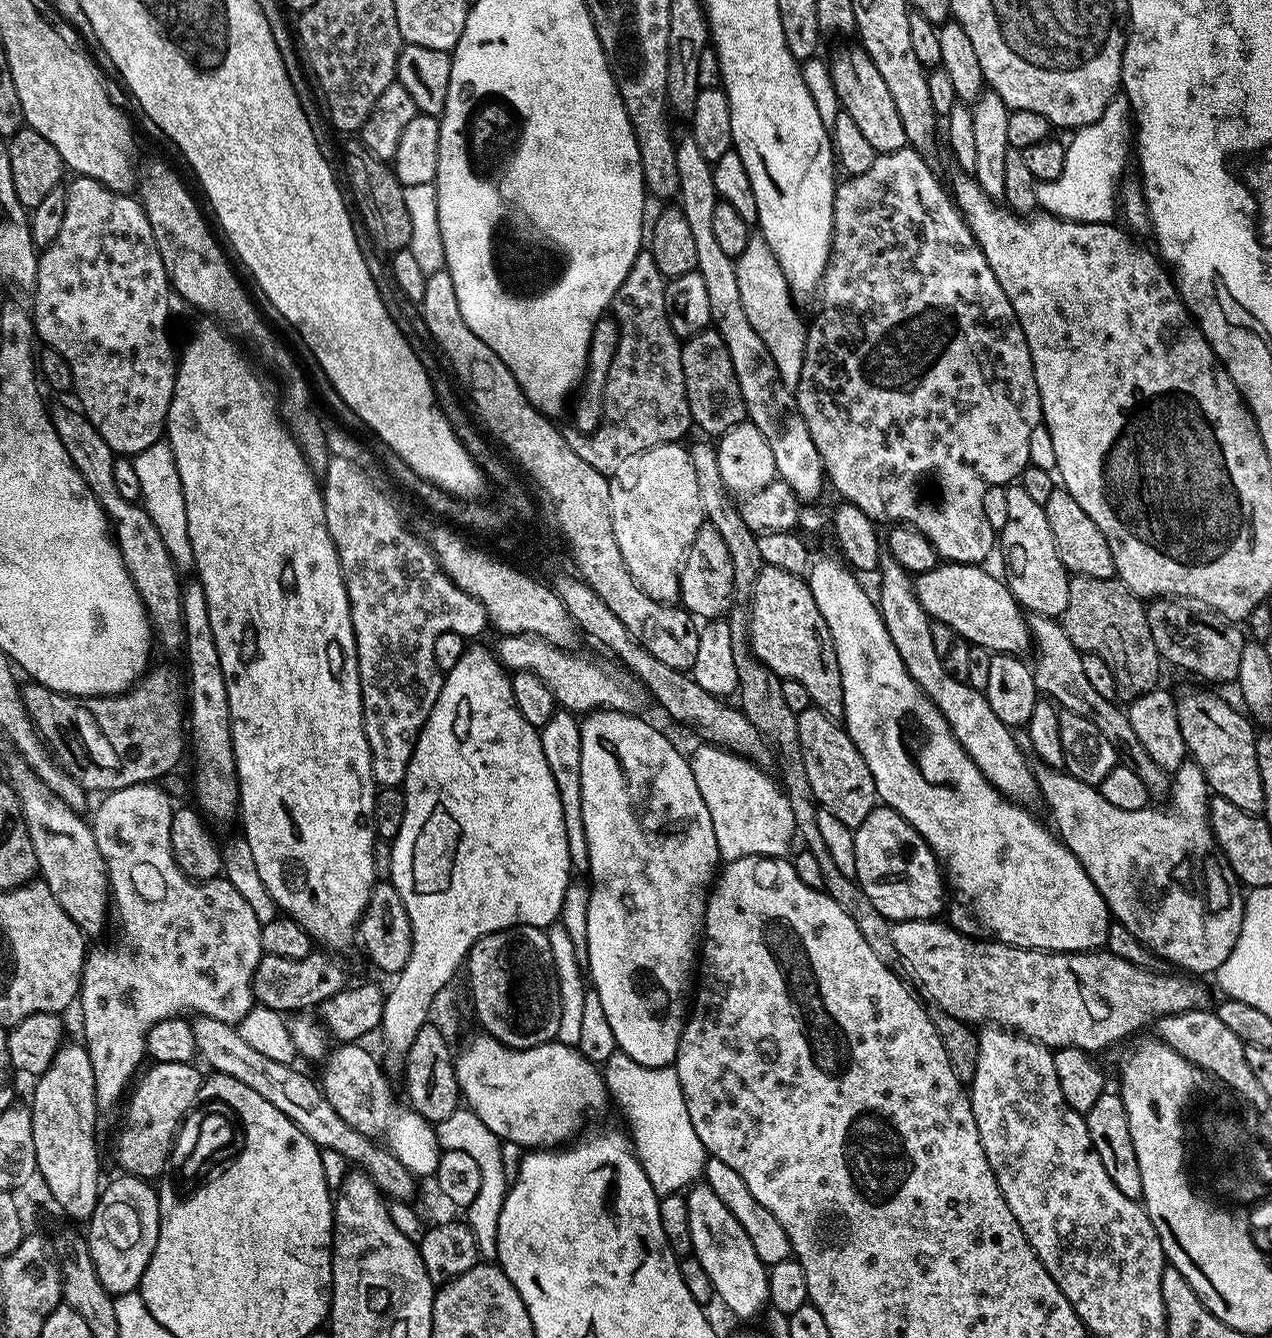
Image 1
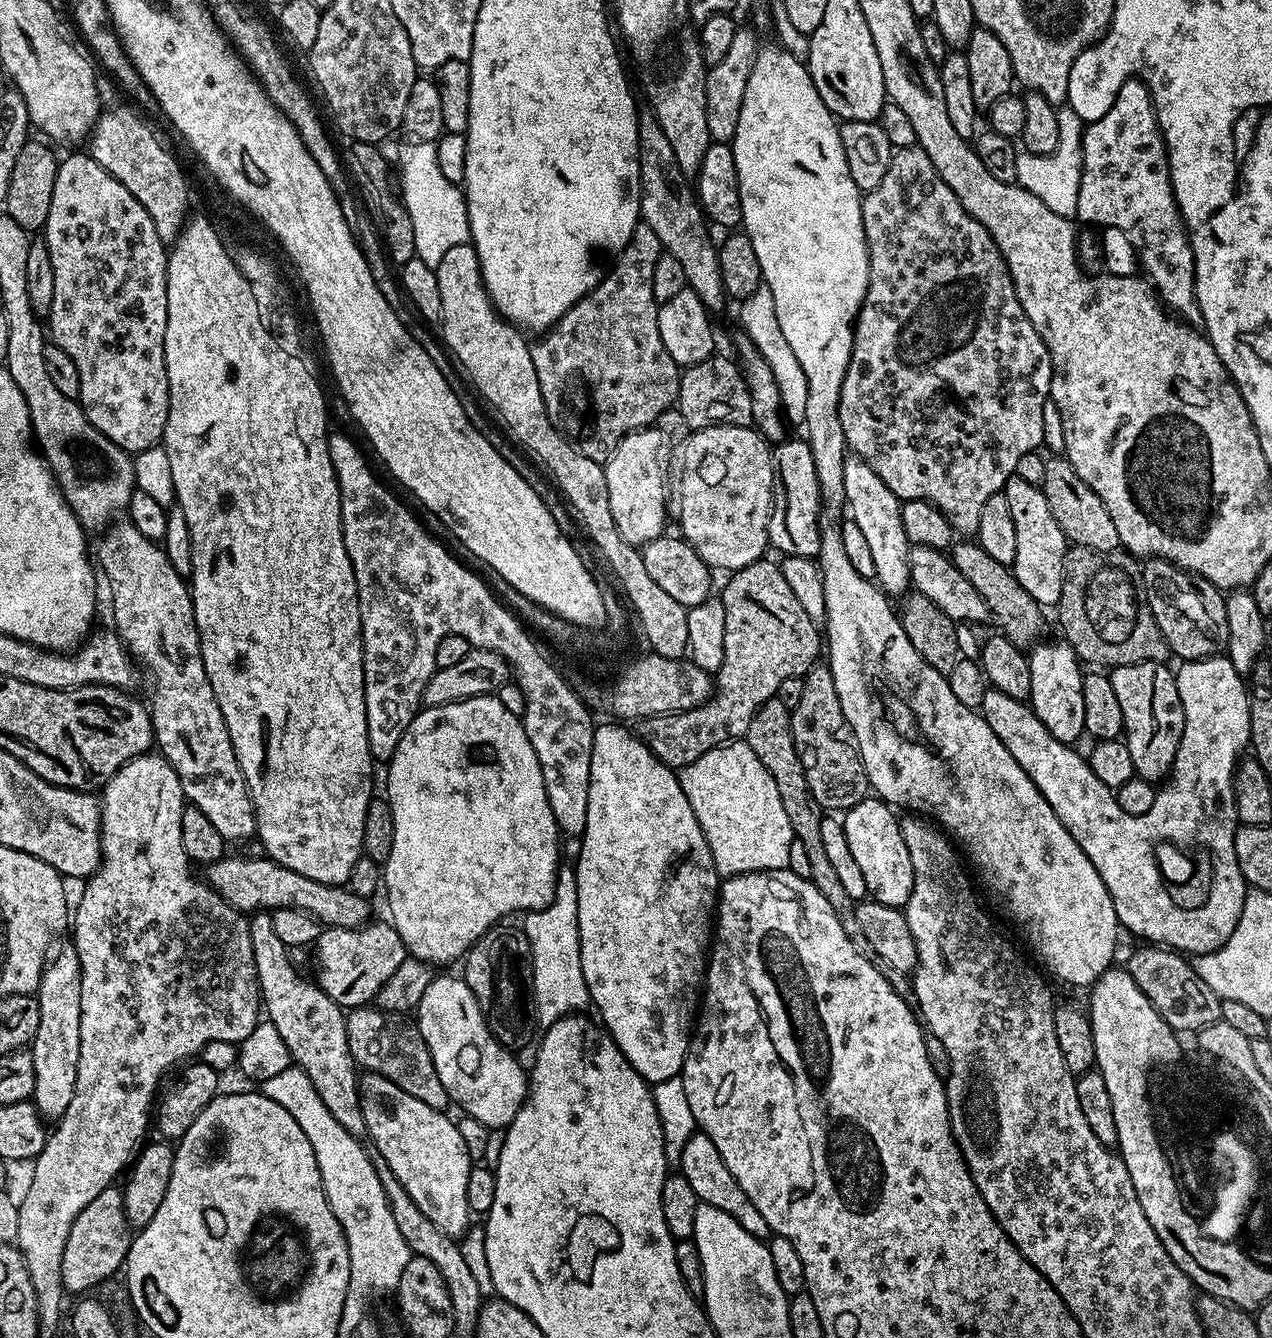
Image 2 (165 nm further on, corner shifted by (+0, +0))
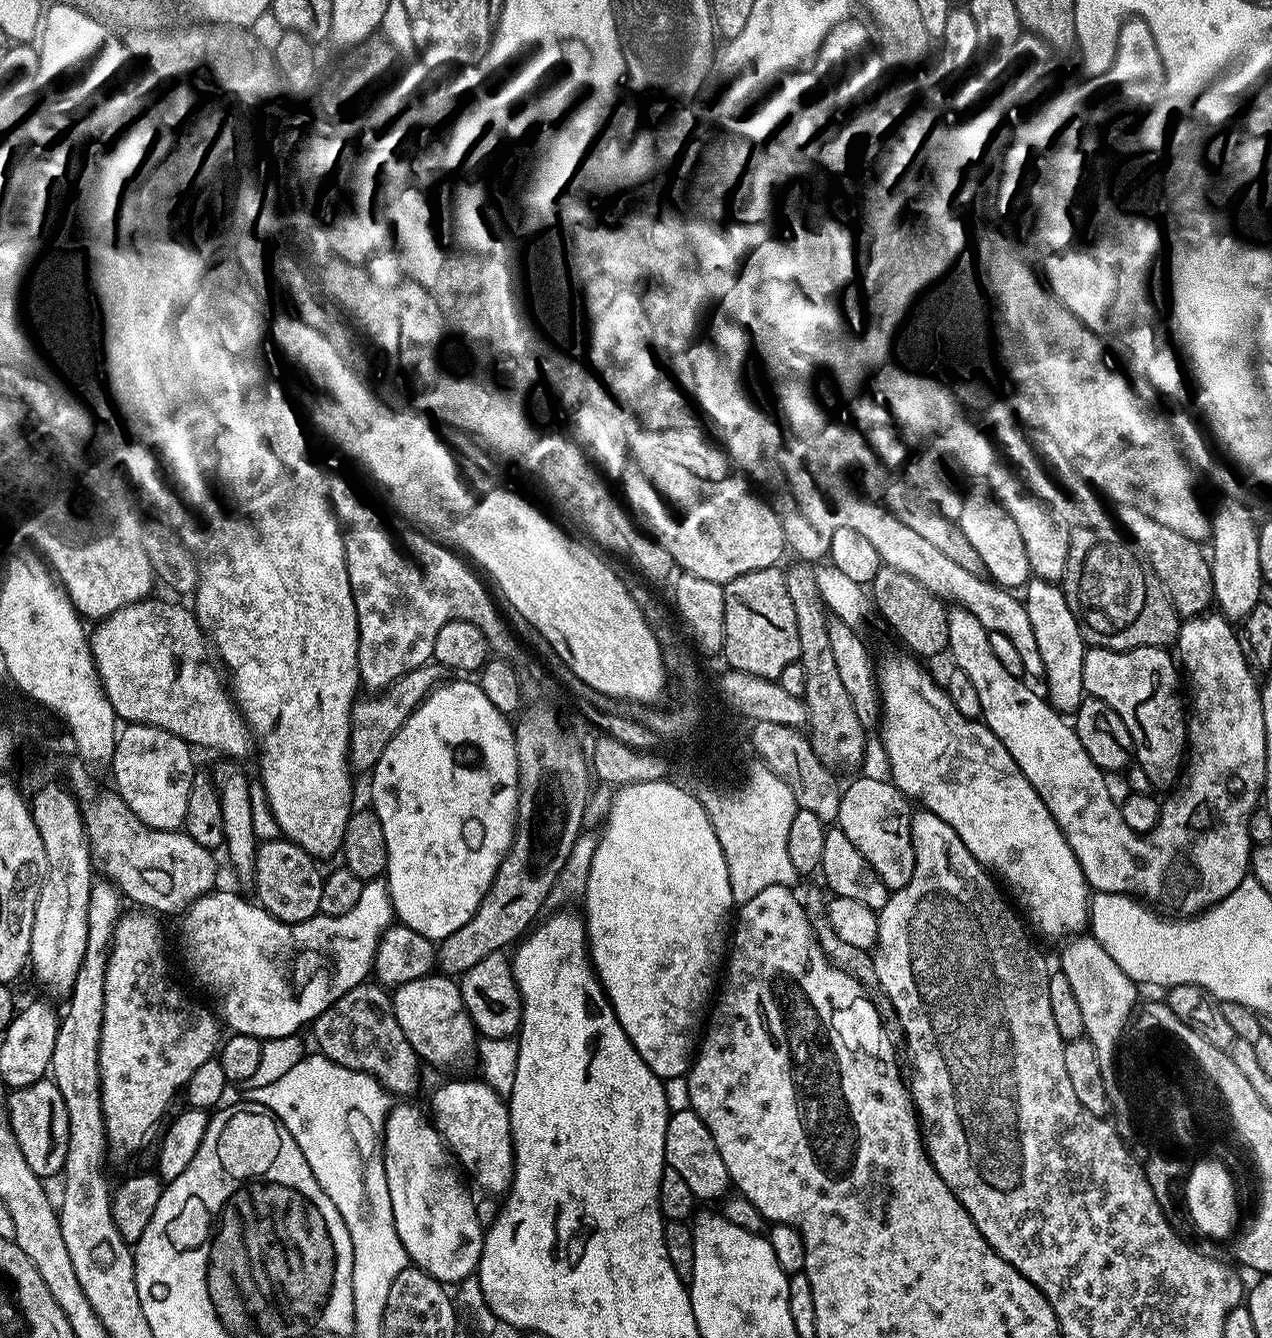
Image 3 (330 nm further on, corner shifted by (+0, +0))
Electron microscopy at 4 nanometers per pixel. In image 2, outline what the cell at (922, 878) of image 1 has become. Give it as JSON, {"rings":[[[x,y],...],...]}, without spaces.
{"rings":[[[865,798],[865,800],[858,802],[854,807],[843,813],[842,823],[846,830],[846,843],[849,844],[850,851],[854,853],[858,867],[862,870],[862,878],[866,878],[868,896],[880,904],[903,909],[914,890],[914,866],[910,862],[910,850],[906,850],[906,842],[902,842],[900,820],[895,814],[897,815],[883,800]]]}

